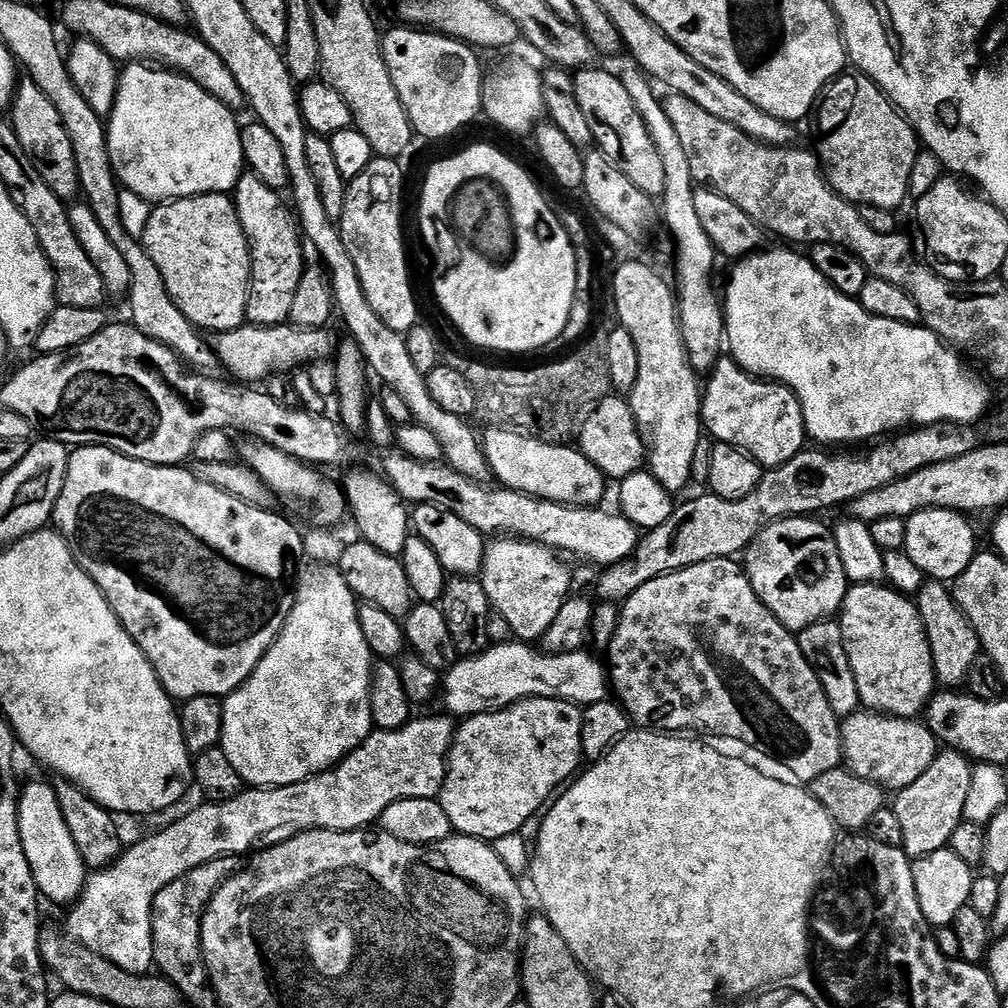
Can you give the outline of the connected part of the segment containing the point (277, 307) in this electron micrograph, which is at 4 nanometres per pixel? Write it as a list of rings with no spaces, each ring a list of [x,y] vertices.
[[[245,174],[241,176],[239,182],[236,183],[234,189],[234,203],[236,205],[236,213],[238,218],[242,222],[242,230],[246,234],[248,239],[248,249],[252,255],[252,287],[248,294],[248,301],[246,302],[246,314],[248,315],[247,323],[248,324],[258,324],[261,328],[269,328],[275,324],[283,324],[285,321],[291,317],[292,311],[294,310],[294,294],[298,291],[298,282],[302,282],[302,274],[304,273],[306,267],[306,261],[304,261],[304,248],[300,245],[302,243],[302,233],[301,229],[298,227],[297,221],[294,219],[294,212],[291,207],[287,204],[284,205],[284,200],[277,189],[266,186],[261,182],[259,178],[251,174]]]

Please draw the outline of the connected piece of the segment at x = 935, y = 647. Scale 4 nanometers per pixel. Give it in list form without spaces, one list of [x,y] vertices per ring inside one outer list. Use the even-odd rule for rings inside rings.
[[[928,580],[922,586],[922,590],[916,593],[914,603],[920,611],[926,638],[930,642],[930,654],[937,681],[948,690],[963,689],[968,683],[974,662],[982,655],[980,639],[974,626],[958,606],[958,602],[952,596],[952,589],[947,583]]]

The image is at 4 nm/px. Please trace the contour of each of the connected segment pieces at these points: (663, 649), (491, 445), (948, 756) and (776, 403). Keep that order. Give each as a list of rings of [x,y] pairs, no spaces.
[[[735,559],[698,562],[689,568],[654,578],[646,582],[646,586],[638,586],[638,590],[634,590],[634,594],[630,594],[630,598],[624,601],[619,612],[620,621],[617,622],[613,632],[611,629],[610,639],[606,644],[606,649],[608,648],[606,671],[615,699],[628,713],[629,721],[637,729],[661,734],[695,734],[700,738],[725,736],[728,740],[737,740],[748,748],[769,752],[774,759],[780,760],[781,766],[789,772],[787,775],[793,781],[804,786],[811,785],[812,780],[818,778],[818,774],[826,774],[826,770],[841,767],[840,720],[834,714],[834,710],[830,710],[830,702],[826,702],[826,690],[822,690],[818,674],[814,674],[810,662],[806,662],[806,654],[802,654],[799,639],[788,631],[786,625],[778,622],[775,614],[760,601],[758,594],[754,594],[754,586],[748,580],[747,571]]]
[[[489,427],[487,431],[482,436],[484,457],[492,467],[493,477],[497,481],[500,479],[503,487],[555,504],[569,504],[571,508],[590,508],[601,503],[606,477],[583,452],[563,444],[547,444],[511,427]]]
[[[940,750],[937,751],[934,762],[930,762],[930,770],[926,770],[922,778],[910,782],[910,786],[895,793],[894,809],[899,825],[902,826],[902,847],[908,857],[919,858],[934,854],[934,850],[942,850],[951,845],[954,830],[958,830],[964,820],[972,772],[973,765],[963,752]]]
[[[731,358],[717,360],[716,367],[707,380],[702,392],[702,424],[713,441],[741,448],[747,456],[753,456],[765,470],[790,462],[790,458],[794,458],[805,447],[804,411],[792,389],[745,372]]]

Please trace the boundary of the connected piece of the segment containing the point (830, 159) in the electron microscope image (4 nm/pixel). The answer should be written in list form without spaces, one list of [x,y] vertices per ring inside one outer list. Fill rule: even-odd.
[[[863,74],[848,75],[837,76],[824,89],[814,112],[820,127],[820,167],[832,191],[848,203],[896,208],[909,199],[911,170],[918,153],[916,130],[873,80]]]

